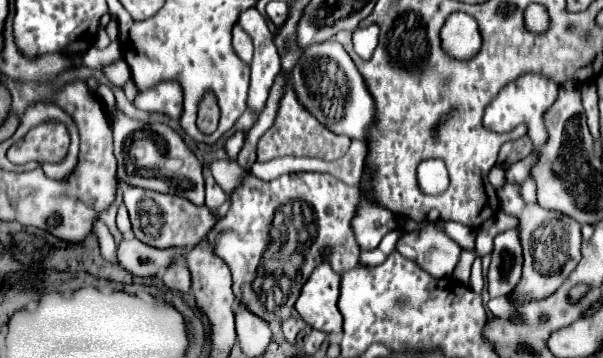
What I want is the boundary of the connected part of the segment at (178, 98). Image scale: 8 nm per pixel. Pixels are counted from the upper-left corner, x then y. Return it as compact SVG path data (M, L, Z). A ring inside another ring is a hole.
M160 82L150 90L138 92L134 106L144 112L160 112L170 118L180 118L182 114L182 88L176 82Z

